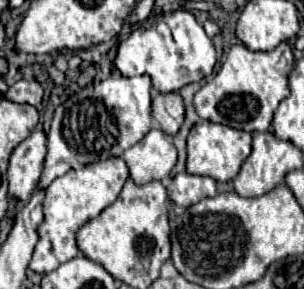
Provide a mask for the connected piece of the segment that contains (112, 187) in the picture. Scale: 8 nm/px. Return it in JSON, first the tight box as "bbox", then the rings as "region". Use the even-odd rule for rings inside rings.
{"bbox":[29,157,129,273],"region":[[[109,157],[105,161],[89,163],[83,169],[57,177],[45,189],[45,199],[43,199],[45,219],[37,227],[39,241],[33,251],[29,269],[33,269],[35,273],[49,273],[57,269],[61,263],[77,257],[81,253],[77,247],[77,231],[87,221],[95,219],[107,205],[111,205],[119,197],[127,179],[129,179],[129,169],[121,157]]]}

